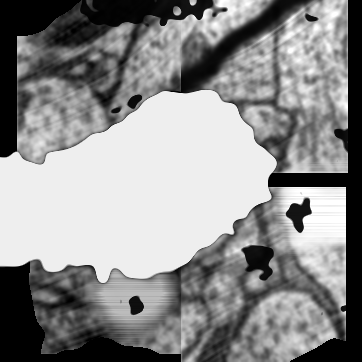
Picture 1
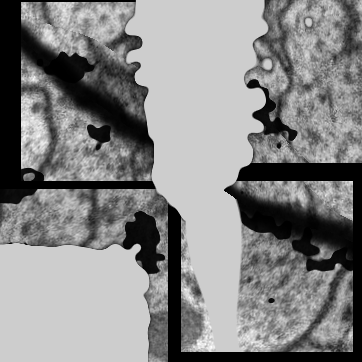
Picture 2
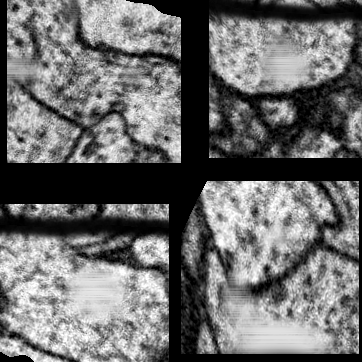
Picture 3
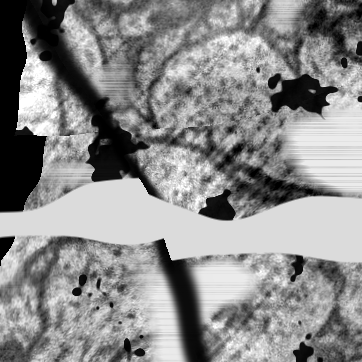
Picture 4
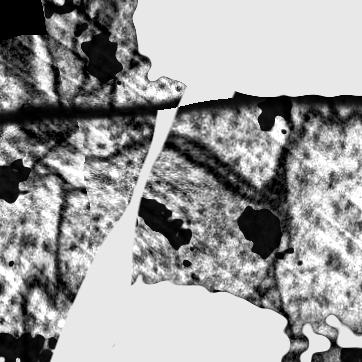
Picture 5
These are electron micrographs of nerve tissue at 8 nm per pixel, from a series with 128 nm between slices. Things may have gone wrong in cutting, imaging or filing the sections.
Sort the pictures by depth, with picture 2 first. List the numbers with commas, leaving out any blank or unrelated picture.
2, 4, 1, 3, 5

